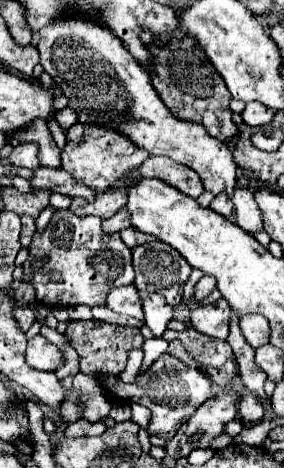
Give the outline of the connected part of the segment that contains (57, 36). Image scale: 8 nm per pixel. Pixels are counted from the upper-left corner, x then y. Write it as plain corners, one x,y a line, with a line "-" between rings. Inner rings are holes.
56,20
56,24
40,30
38,52
44,72
54,78
56,90
68,98
68,106
78,114
78,122
116,130
150,154
164,154
174,162
190,166
202,178
205,190
214,195
224,191
232,195
236,224
242,230
250,234
264,230
262,212
254,202
254,194
250,190
234,190
240,168
234,164
228,144
220,144
220,140
208,136
200,124
172,116
154,90
148,70
102,24
92,20

